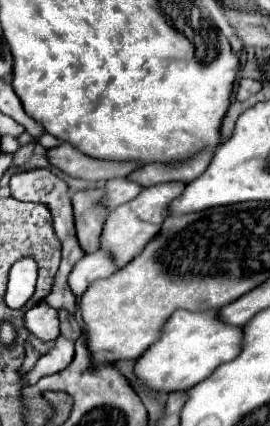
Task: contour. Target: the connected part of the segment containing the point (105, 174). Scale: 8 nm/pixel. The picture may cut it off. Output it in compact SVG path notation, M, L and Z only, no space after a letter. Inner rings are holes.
M69 143L47 149L45 155L53 167L85 181L109 181L115 177L127 177L133 169L139 167L139 163L113 163L87 157Z

